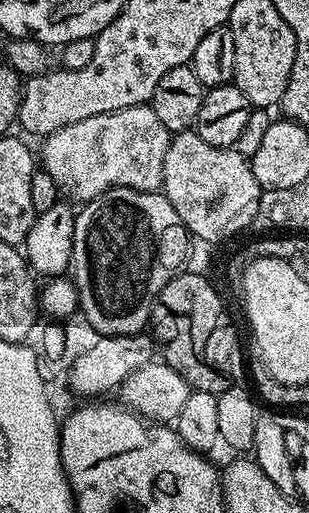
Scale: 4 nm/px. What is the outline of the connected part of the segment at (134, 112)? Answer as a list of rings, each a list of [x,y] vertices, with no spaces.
[[[140,104],[139,106],[131,106],[123,110],[115,110],[107,114],[99,114],[91,118],[83,118],[83,122],[71,122],[71,126],[63,126],[59,130],[55,130],[51,135],[44,137],[45,144],[39,148],[39,164],[45,167],[45,172],[66,192],[68,199],[73,202],[84,202],[93,200],[99,194],[103,194],[112,188],[130,188],[131,190],[139,190],[140,192],[156,192],[161,188],[163,182],[163,158],[167,158],[167,150],[169,149],[169,141],[171,133],[167,130],[167,126],[163,126],[163,122],[159,122],[159,114],[155,114],[155,110],[149,104]]]

